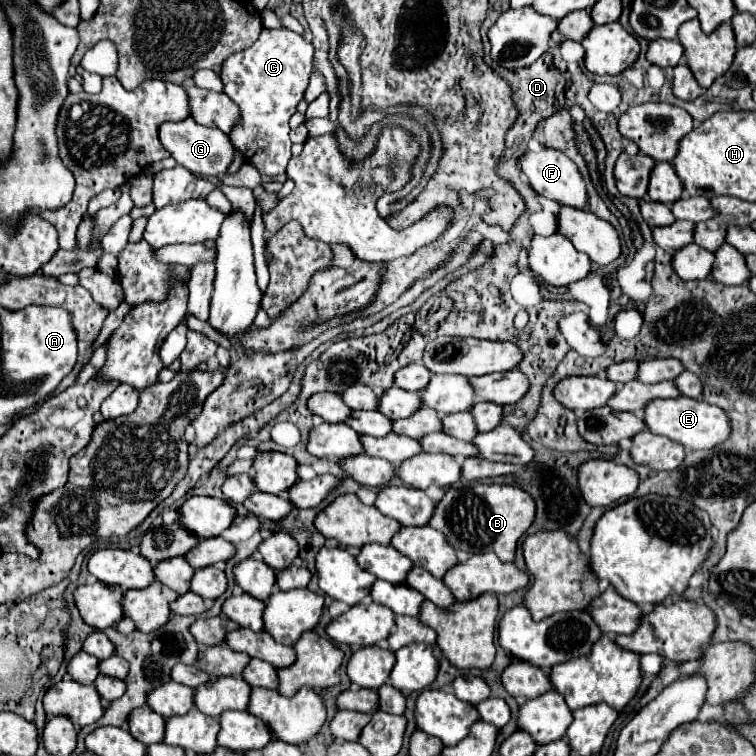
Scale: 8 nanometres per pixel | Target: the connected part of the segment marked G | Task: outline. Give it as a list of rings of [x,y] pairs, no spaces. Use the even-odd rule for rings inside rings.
[[[192,117],[178,121],[178,123],[162,123],[160,141],[170,151],[170,155],[176,159],[178,165],[186,167],[192,173],[200,173],[204,177],[226,175],[230,163],[234,161],[234,153],[236,153],[228,135],[224,135],[220,129],[210,129],[210,127],[198,125]]]

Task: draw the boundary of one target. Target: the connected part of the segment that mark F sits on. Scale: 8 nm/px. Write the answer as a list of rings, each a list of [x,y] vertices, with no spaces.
[[[544,149],[540,153],[528,151],[520,157],[520,169],[524,171],[524,175],[528,177],[532,189],[538,195],[542,195],[550,201],[556,201],[560,205],[574,207],[574,209],[586,209],[588,207],[588,193],[586,193],[584,177],[578,171],[576,163],[572,163],[564,153],[560,153],[556,149]]]

